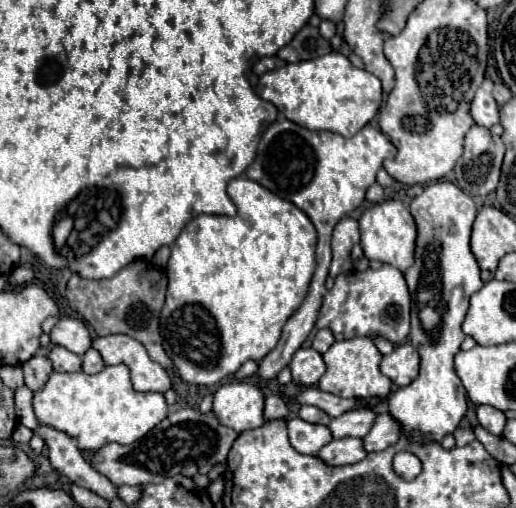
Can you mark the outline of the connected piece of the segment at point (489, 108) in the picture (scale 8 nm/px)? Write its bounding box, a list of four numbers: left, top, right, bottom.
[471,79,499,127]

